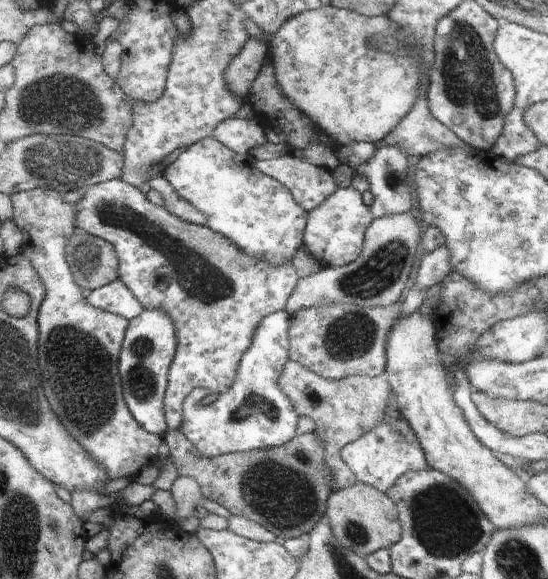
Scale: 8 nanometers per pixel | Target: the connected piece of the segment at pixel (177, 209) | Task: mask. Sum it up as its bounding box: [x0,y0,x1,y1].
[149,175,207,225]

